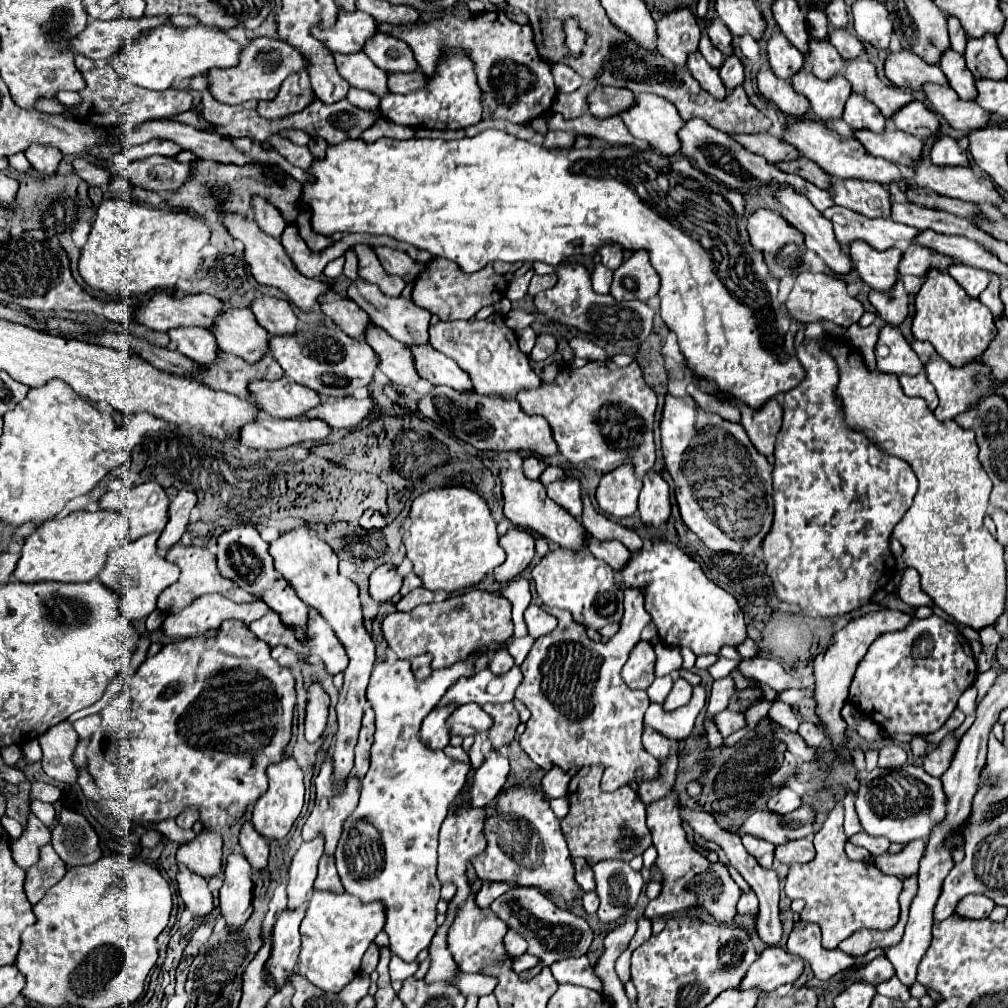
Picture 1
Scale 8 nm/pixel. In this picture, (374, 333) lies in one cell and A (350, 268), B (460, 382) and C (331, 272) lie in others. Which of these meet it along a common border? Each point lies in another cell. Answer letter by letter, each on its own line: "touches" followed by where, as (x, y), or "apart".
A: apart
B: touches (414, 363)
C: apart

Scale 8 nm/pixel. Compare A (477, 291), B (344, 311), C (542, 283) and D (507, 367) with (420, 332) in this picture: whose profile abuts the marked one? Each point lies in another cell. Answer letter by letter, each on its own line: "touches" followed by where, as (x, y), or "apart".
A: touches (420, 307)
B: touches (362, 308)
C: apart
D: touches (428, 334)

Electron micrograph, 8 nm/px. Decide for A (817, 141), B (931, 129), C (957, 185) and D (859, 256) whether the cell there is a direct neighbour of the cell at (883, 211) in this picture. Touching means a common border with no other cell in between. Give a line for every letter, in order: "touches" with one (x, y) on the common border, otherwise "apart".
A: touches (862, 179)
B: apart
C: apart
D: apart

